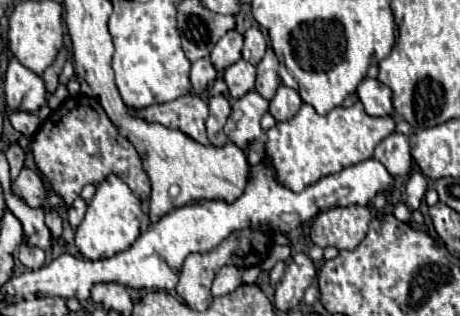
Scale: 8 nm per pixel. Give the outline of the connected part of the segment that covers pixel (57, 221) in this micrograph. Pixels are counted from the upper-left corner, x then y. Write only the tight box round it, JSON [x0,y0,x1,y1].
[46,209,62,239]

